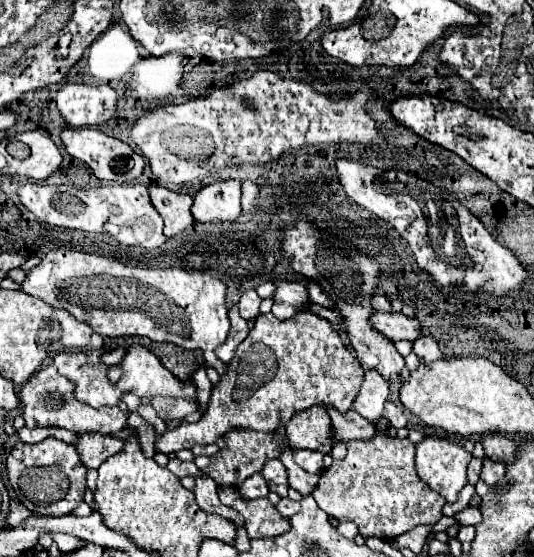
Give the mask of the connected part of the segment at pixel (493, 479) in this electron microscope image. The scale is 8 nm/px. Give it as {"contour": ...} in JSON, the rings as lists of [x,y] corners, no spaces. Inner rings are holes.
{"contour":[[[485,459],[483,461],[483,469],[481,469],[481,479],[487,483],[487,485],[497,485],[503,477],[505,477],[505,465],[499,463],[499,461],[491,461],[491,459]]]}

